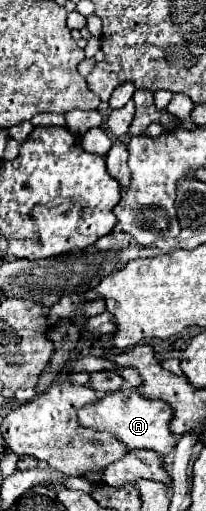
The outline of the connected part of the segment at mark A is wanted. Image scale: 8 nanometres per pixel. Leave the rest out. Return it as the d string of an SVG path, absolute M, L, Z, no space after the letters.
M127 383L119 391L107 393L95 403L81 407L77 411L77 417L83 427L95 429L95 431L107 431L119 441L123 441L129 449L153 449L163 455L169 455L175 447L175 439L169 431L169 421L173 417L171 407L167 407L167 403L157 401L157 399L155 401L145 399Z

